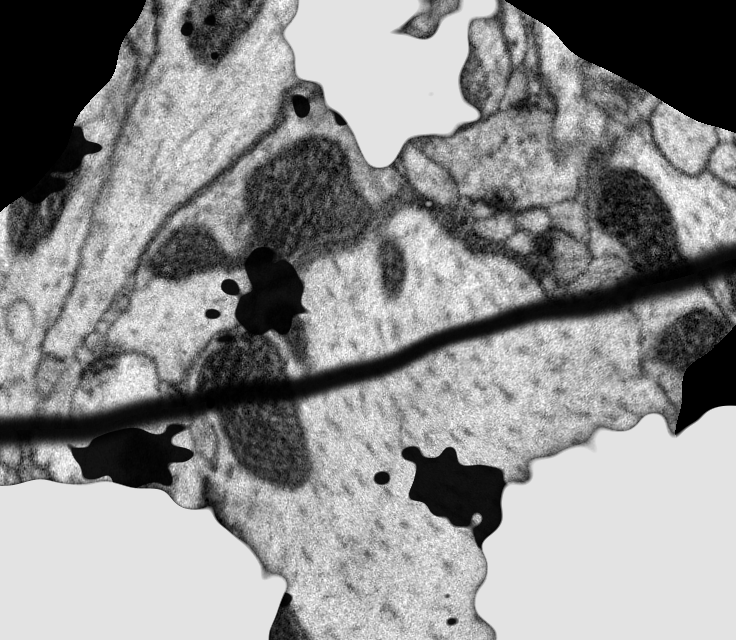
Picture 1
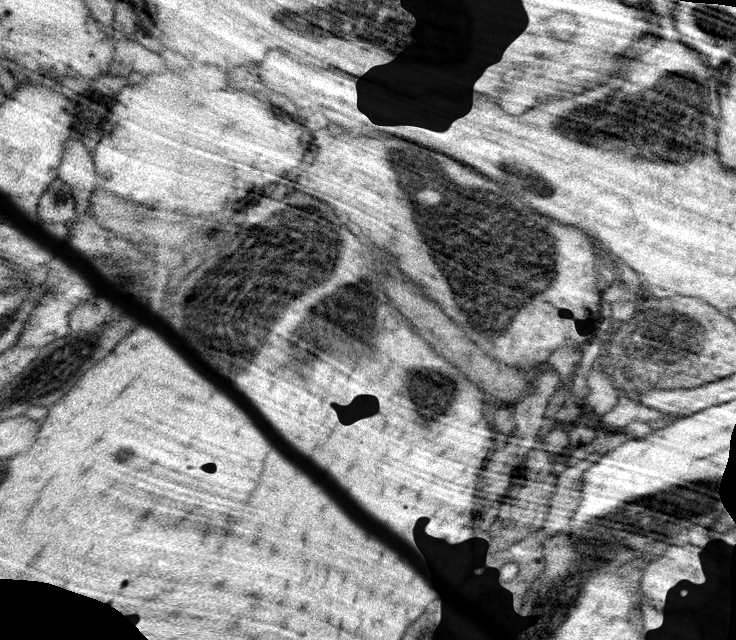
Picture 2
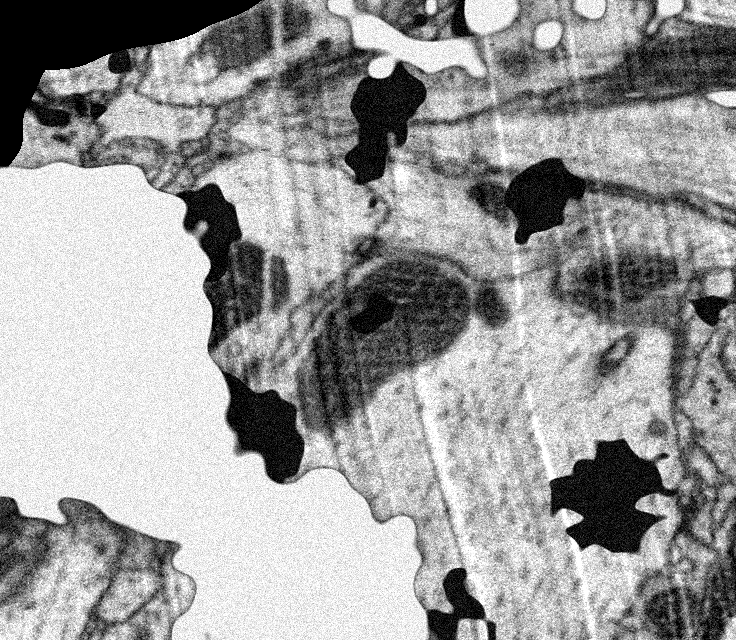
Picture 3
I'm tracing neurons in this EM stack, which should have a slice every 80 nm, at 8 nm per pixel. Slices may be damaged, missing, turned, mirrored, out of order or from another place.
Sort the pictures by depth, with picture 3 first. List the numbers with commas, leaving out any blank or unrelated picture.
3, 1, 2

